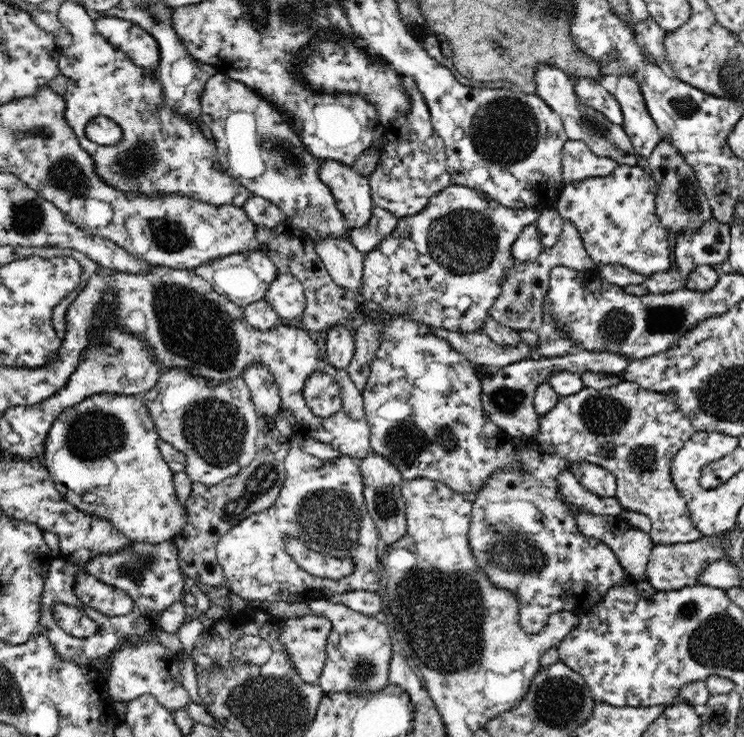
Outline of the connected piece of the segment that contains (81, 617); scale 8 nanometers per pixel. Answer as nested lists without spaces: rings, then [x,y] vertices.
[[[54,604],[53,618],[56,627],[62,628],[64,632],[75,638],[92,636],[100,628],[96,621],[92,621],[92,616],[87,616],[87,609],[78,609],[72,605]]]

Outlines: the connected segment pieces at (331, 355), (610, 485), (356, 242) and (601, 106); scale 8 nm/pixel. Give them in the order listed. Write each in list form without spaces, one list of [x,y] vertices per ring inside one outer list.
[[[338,323],[327,332],[326,356],[337,369],[346,370],[354,356],[355,338],[344,323]]]
[[[586,461],[568,464],[569,471],[586,490],[602,497],[614,497],[616,477],[601,466]]]
[[[372,206],[367,225],[350,227],[349,240],[360,253],[370,253],[398,224],[398,217],[386,209]]]
[[[580,77],[572,79],[574,79],[574,92],[582,104],[599,111],[610,122],[622,125],[624,122],[622,110],[609,88],[604,88],[596,82],[596,79]]]

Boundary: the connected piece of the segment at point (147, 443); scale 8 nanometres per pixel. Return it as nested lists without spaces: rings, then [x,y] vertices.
[[[98,394],[61,412],[45,441],[45,468],[57,491],[78,510],[104,518],[133,542],[160,544],[184,528],[187,513],[174,491],[174,473],[159,451],[160,438],[143,399],[143,394]]]

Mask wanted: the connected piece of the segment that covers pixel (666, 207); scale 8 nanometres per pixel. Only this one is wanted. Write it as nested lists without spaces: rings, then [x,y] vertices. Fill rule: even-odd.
[[[662,136],[660,144],[654,148],[651,156],[647,159],[652,170],[652,179],[658,186],[655,200],[655,211],[662,226],[671,232],[687,233],[697,231],[704,222],[713,217],[713,210],[708,197],[703,192],[699,181],[696,179],[692,167],[682,159],[678,148],[674,147],[667,138]]]

